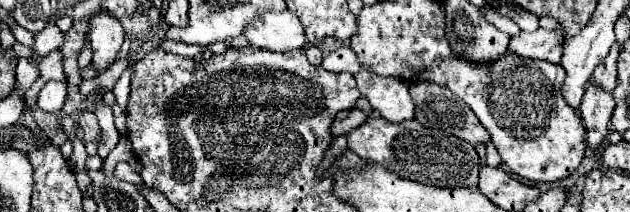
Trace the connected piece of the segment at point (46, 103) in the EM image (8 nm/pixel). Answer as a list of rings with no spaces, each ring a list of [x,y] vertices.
[[[50,80],[44,84],[44,88],[40,90],[38,96],[38,106],[50,114],[60,116],[60,110],[64,106],[64,98],[66,98],[66,82],[56,82]]]

